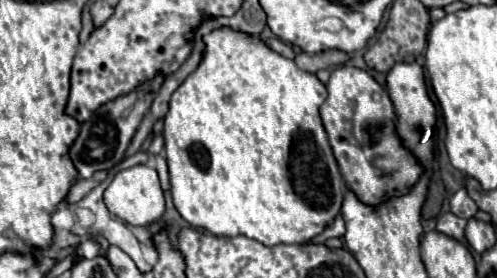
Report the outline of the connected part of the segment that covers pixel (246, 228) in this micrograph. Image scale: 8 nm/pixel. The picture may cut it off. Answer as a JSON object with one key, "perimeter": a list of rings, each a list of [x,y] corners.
{"perimeter":[[[219,28],[213,30],[211,34],[203,36],[205,42],[205,56],[199,64],[199,68],[173,92],[171,102],[169,102],[169,112],[165,114],[165,128],[163,128],[163,138],[165,138],[165,158],[169,164],[169,176],[171,176],[171,194],[175,208],[179,214],[193,226],[193,228],[203,228],[215,236],[247,236],[253,240],[259,240],[265,246],[275,246],[275,244],[303,244],[311,240],[313,236],[321,234],[327,226],[333,224],[333,220],[341,212],[343,204],[343,190],[345,182],[339,172],[339,166],[335,162],[335,156],[331,152],[327,132],[321,124],[319,116],[319,106],[327,98],[327,88],[319,82],[315,74],[303,72],[297,68],[293,60],[283,58],[281,54],[273,52],[269,46],[265,46],[261,40],[247,36],[243,32],[231,30],[231,28]]]}

